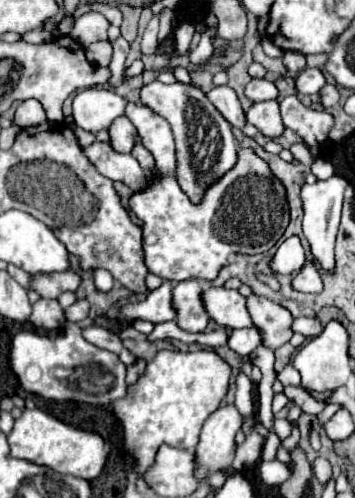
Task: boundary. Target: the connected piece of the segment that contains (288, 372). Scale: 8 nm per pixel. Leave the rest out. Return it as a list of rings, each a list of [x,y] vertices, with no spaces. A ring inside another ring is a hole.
[[[286,365],[284,371],[278,373],[278,379],[280,379],[282,385],[294,385],[294,387],[300,385],[300,375],[298,375],[298,371],[292,365]]]

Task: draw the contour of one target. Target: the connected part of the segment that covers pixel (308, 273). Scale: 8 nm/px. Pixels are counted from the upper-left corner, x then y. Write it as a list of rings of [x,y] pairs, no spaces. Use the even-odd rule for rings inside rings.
[[[306,259],[306,263],[302,265],[302,269],[298,271],[298,275],[292,281],[292,287],[296,291],[308,291],[308,293],[318,293],[324,287],[322,275],[318,265],[312,259]]]

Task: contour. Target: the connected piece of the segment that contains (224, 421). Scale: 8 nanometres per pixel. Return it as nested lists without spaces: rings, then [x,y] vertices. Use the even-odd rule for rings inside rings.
[[[224,405],[206,419],[200,443],[196,447],[198,477],[202,481],[206,481],[208,475],[216,473],[218,469],[232,465],[236,451],[234,437],[242,429],[242,423],[244,417],[236,409],[236,405]]]

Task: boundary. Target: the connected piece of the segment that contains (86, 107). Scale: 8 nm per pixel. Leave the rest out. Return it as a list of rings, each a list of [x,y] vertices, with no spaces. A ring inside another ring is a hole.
[[[92,87],[92,89],[86,89],[86,91],[80,91],[76,93],[74,97],[74,121],[78,127],[90,131],[90,133],[98,133],[100,129],[106,129],[110,127],[110,123],[118,117],[118,115],[124,115],[124,109],[126,109],[126,101],[112,89],[98,89],[98,87]]]

